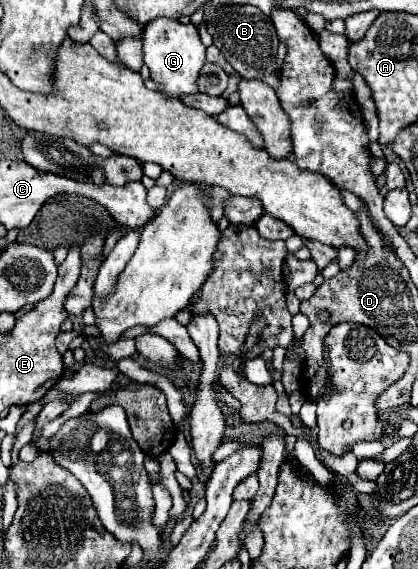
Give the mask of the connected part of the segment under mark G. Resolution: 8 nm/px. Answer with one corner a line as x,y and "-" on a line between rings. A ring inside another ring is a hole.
160,17
158,21
150,21
150,25
146,25
142,43
144,63
150,69
150,79
160,85
160,93
166,99
182,99
198,93
198,75
206,63
206,47
200,41
194,25
182,25
180,21

